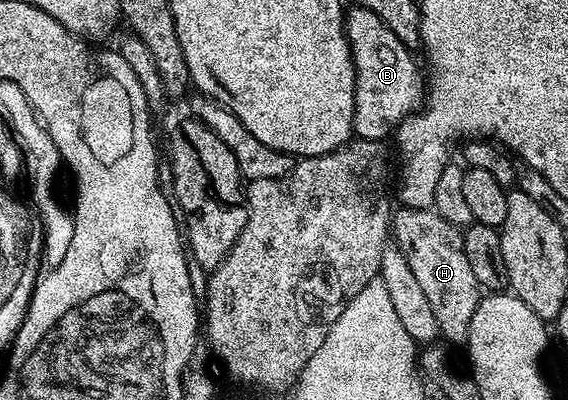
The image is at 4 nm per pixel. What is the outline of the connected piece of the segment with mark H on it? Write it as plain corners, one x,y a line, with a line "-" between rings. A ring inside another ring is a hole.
401,206
391,214
391,238
403,256
407,256
411,273
419,279
419,285
423,287
427,301
435,311
440,337
446,338
446,343
468,343
471,318
481,303
483,290
477,284
475,272
471,272
467,252
463,252
462,227
443,220
443,216
439,216
432,208
424,210

